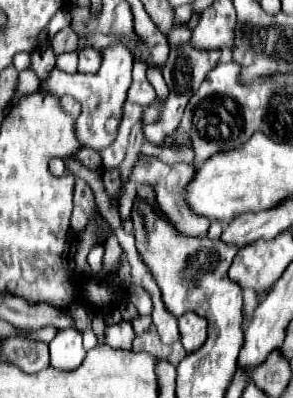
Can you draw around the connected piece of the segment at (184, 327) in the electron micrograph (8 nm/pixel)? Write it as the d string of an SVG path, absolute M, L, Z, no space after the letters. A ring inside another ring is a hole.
M187 312L179 318L179 332L181 332L181 344L187 352L197 350L203 340L207 338L207 320L195 312Z

